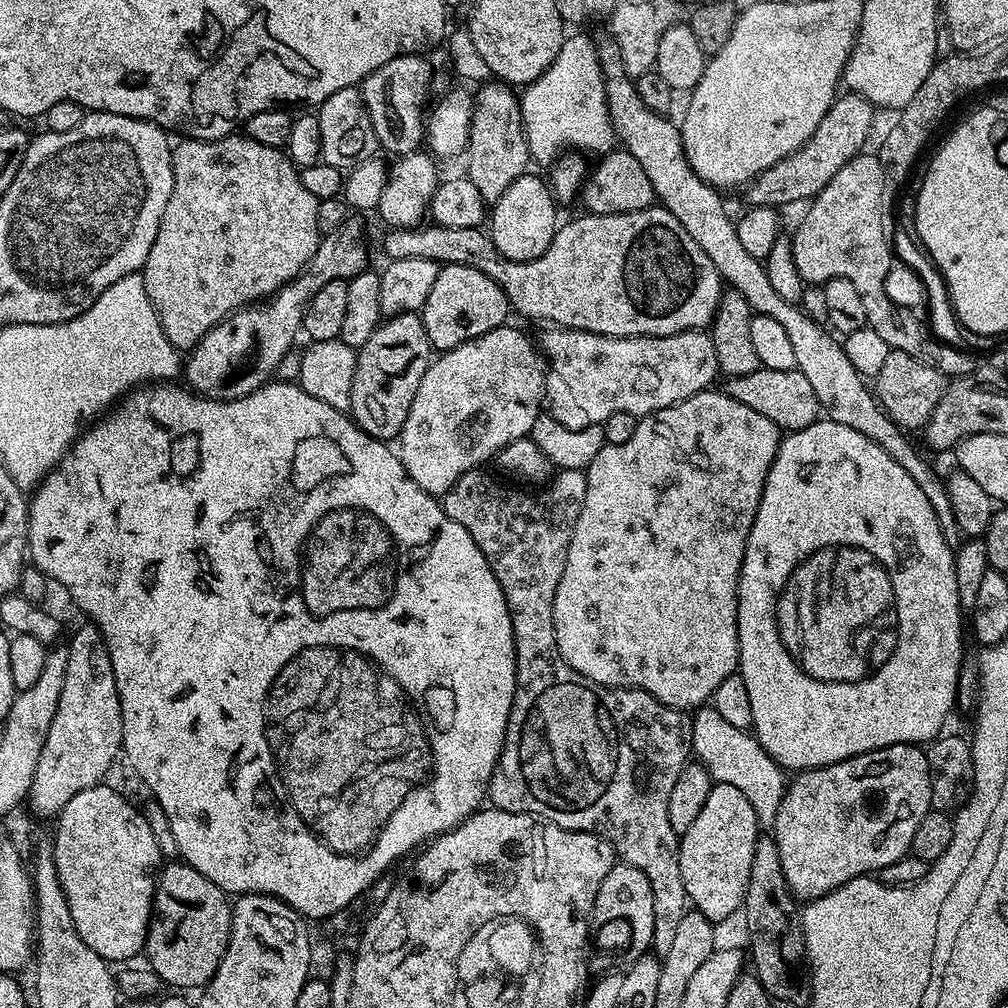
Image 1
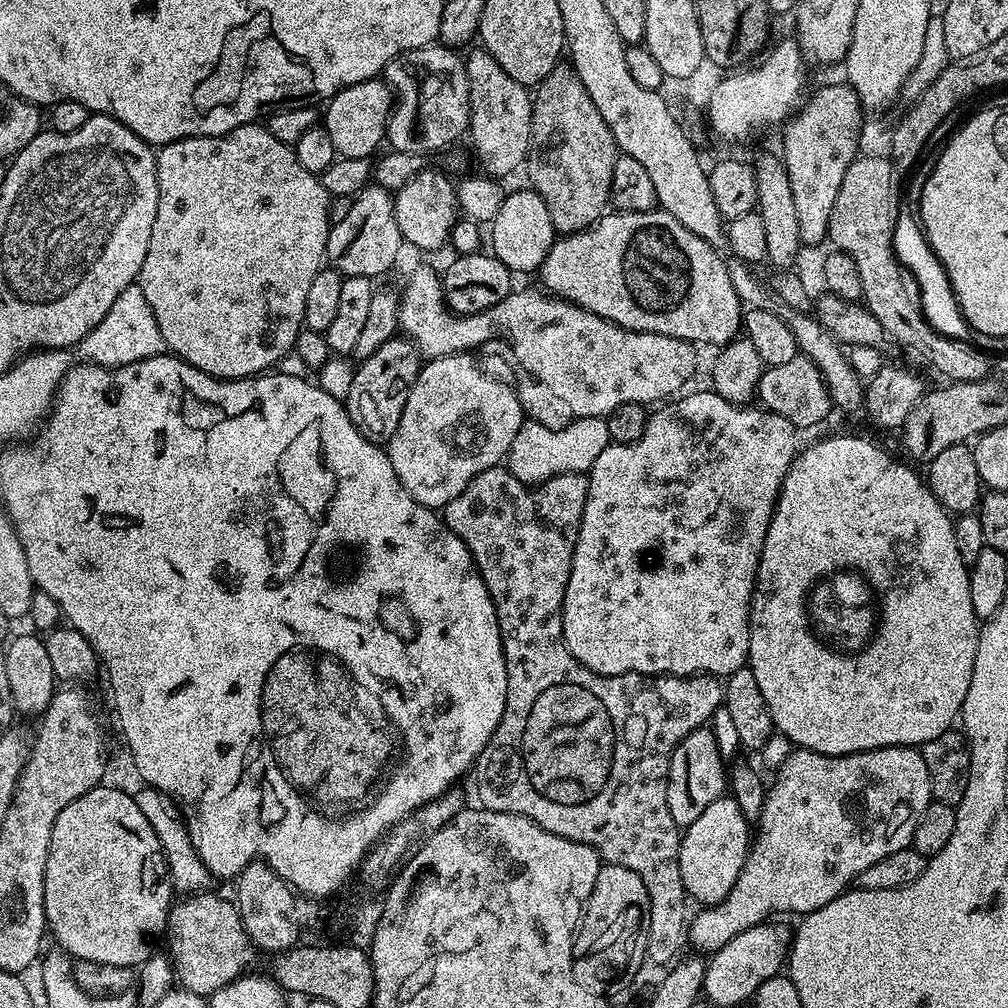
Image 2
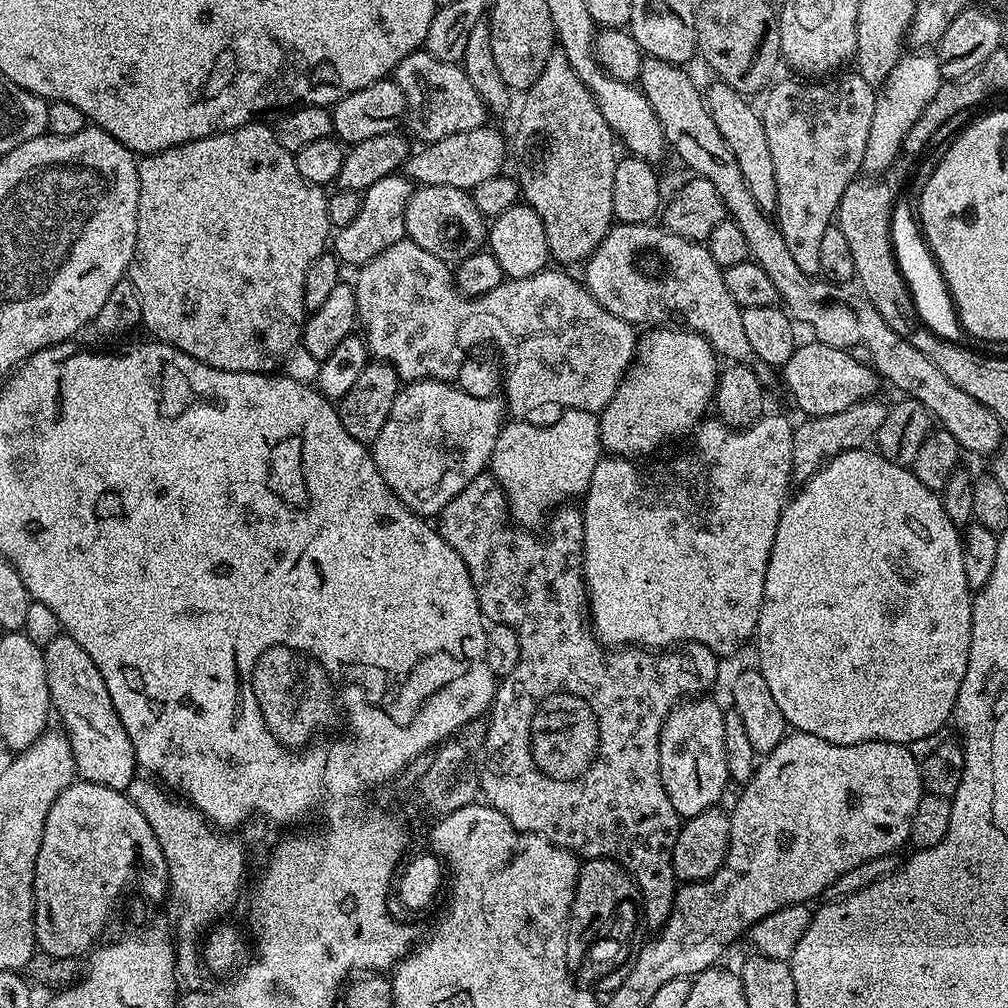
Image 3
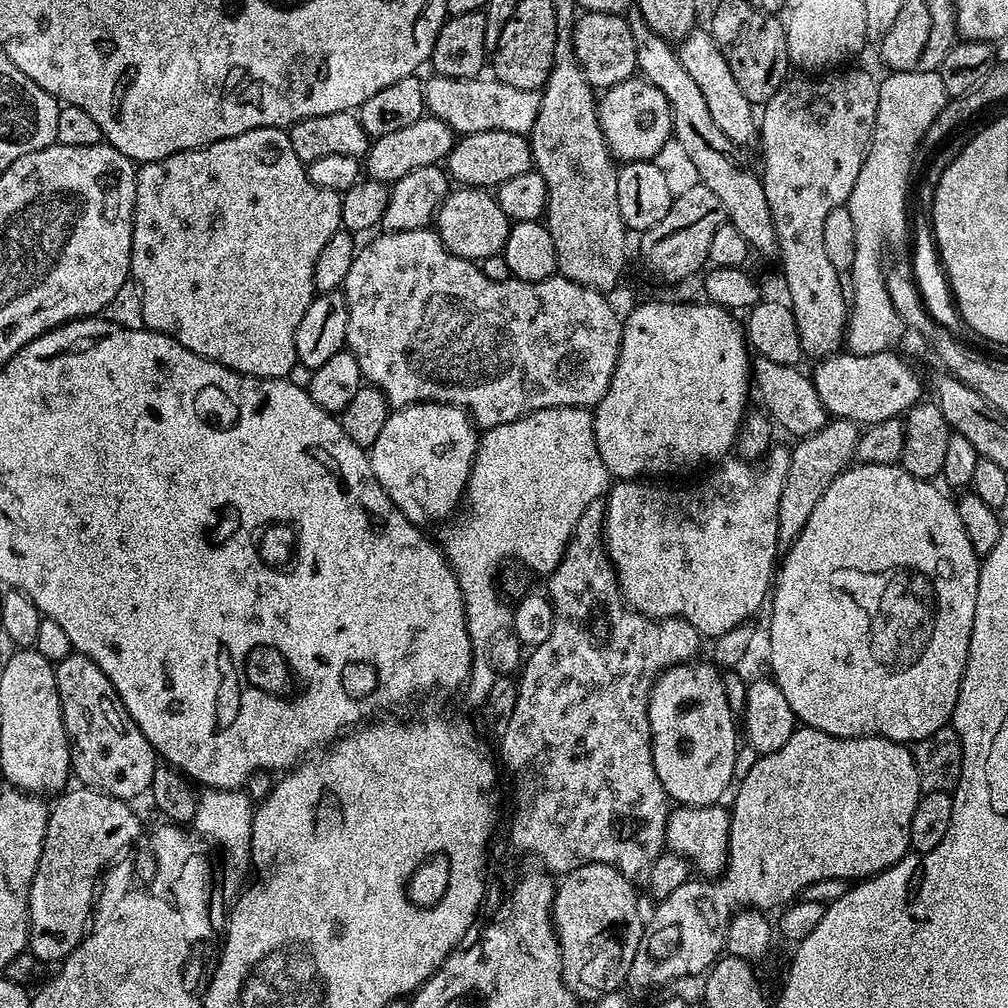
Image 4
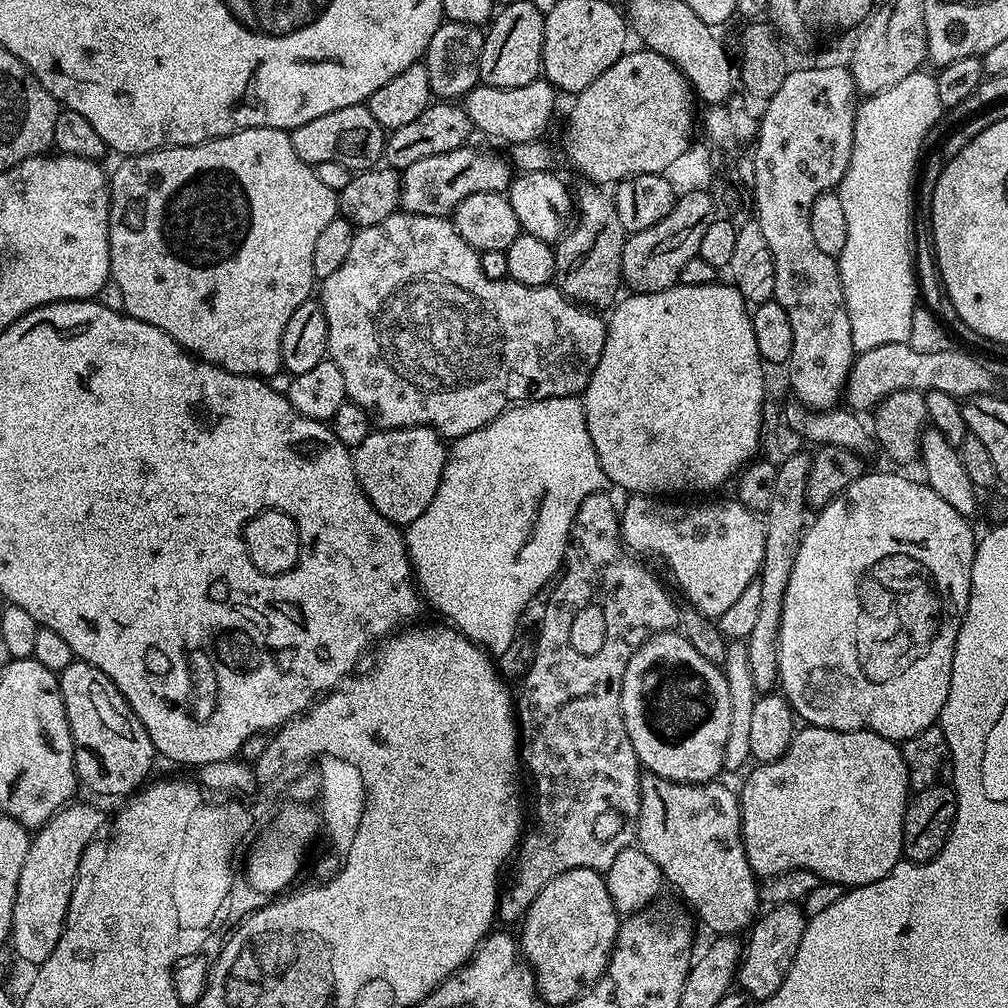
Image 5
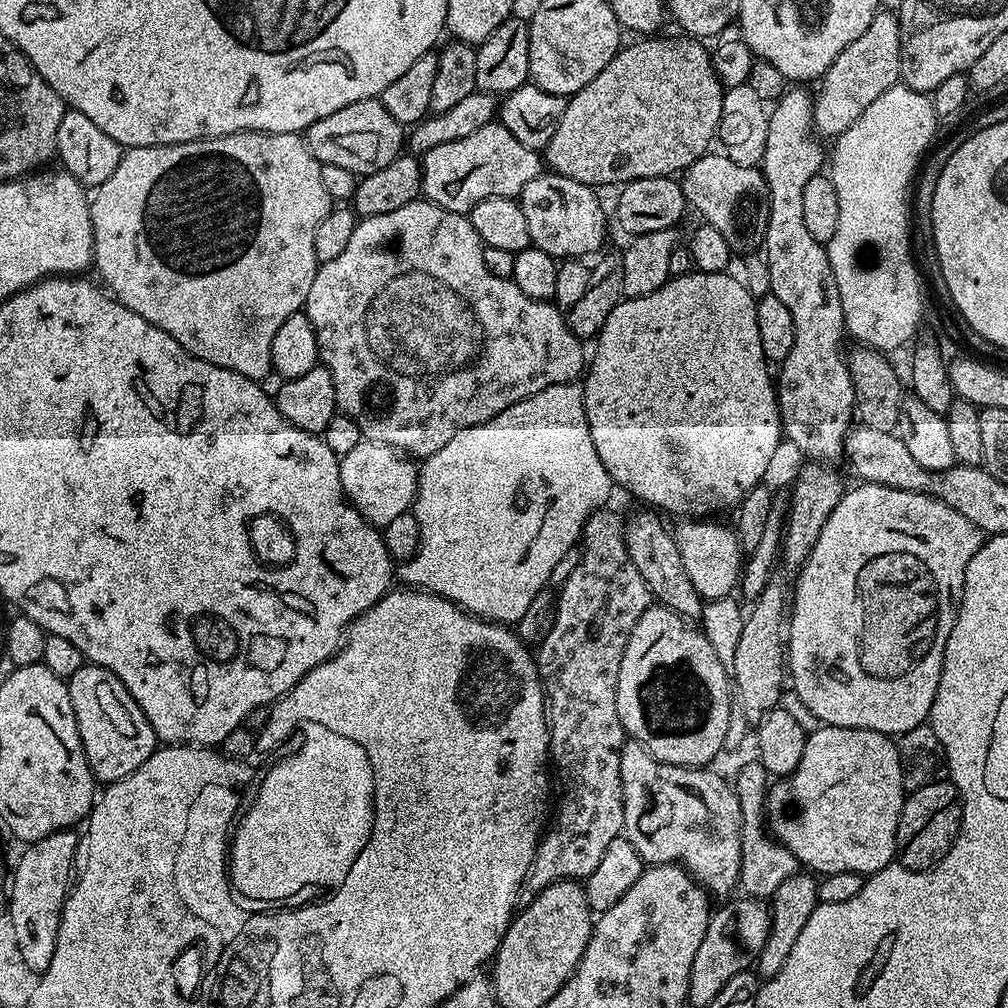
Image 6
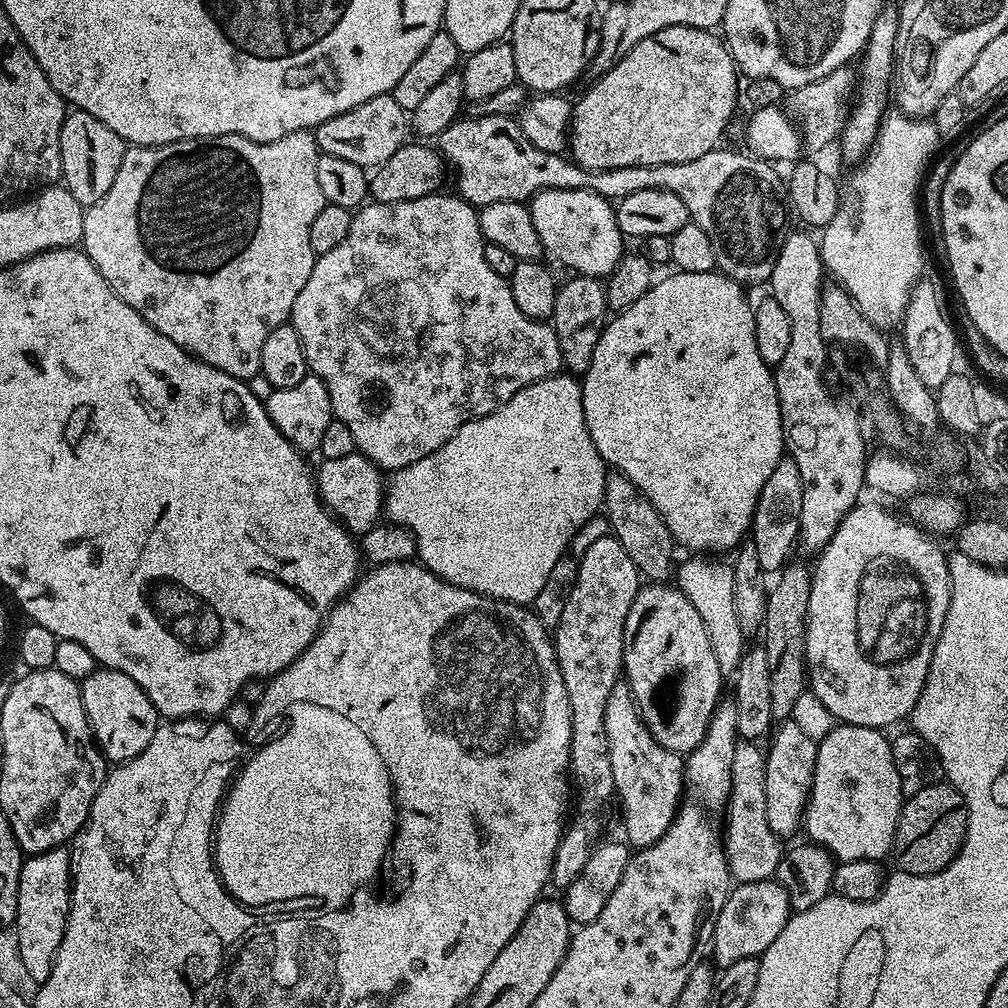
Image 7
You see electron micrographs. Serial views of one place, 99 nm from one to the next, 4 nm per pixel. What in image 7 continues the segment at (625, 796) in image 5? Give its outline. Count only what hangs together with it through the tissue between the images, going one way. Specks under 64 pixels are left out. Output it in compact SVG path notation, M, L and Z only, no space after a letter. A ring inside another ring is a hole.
M609 534L598 538L579 557L580 569L576 572L576 581L564 600L564 609L560 612L560 621L554 628L554 643L558 670L562 670L562 678L566 682L566 694L570 698L570 714L572 715L572 741L570 742L570 780L574 785L574 796L580 799L576 808L576 817L571 817L566 831L560 838L560 845L552 863L551 887L563 890L578 878L582 866L586 866L586 858L590 858L592 849L596 847L600 836L600 811L608 799L613 799L616 787L614 773L610 770L610 746L606 742L606 698L610 698L610 690L621 679L624 667L624 631L626 630L627 615L634 603L635 596L642 587L642 577L636 564L622 550L622 542Z

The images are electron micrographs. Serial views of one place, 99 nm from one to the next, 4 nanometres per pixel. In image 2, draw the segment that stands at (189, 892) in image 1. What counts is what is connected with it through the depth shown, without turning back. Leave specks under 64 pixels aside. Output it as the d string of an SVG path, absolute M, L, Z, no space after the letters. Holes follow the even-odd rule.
M203 890L181 897L178 903L175 901L169 909L166 929L166 950L177 983L205 998L243 975L258 956L235 903L210 893Z

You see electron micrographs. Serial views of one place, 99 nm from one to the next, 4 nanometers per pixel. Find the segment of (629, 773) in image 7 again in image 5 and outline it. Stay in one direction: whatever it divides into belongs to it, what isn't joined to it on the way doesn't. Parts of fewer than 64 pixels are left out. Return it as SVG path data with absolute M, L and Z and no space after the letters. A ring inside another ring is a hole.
M641 775L636 840L654 858L665 881L680 891L698 920L700 915L712 934L727 936L751 929L762 901L758 877L744 853L740 797L720 783L679 784L661 776Z

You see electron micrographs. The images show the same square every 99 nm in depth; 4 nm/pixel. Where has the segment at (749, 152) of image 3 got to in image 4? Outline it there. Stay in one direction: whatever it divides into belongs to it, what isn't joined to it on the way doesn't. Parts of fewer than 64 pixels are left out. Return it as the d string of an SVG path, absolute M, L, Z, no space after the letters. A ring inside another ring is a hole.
M693 27L686 36L675 45L676 54L682 62L683 68L694 78L698 91L702 94L714 123L722 129L722 134L730 138L732 143L743 146L747 140L755 141L758 136L758 116L754 111L751 100L742 94L738 82L734 82L734 74L730 74L730 66L726 66L726 58L722 58L722 50L714 42L711 31Z

